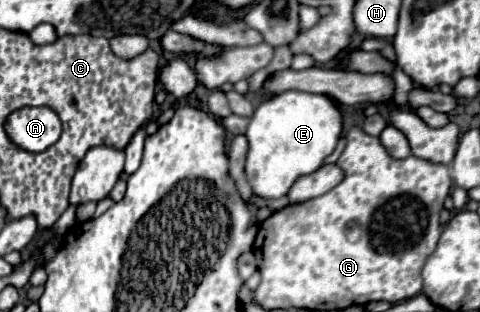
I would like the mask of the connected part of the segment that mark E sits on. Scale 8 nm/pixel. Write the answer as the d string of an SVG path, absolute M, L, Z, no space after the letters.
M288 90L288 92L282 92L278 96L264 100L254 110L248 130L246 130L246 138L250 144L248 158L246 158L246 176L248 176L248 182L254 190L254 194L258 194L262 198L284 196L300 176L312 174L322 166L324 158L334 152L340 136L342 136L342 114L330 96Z

